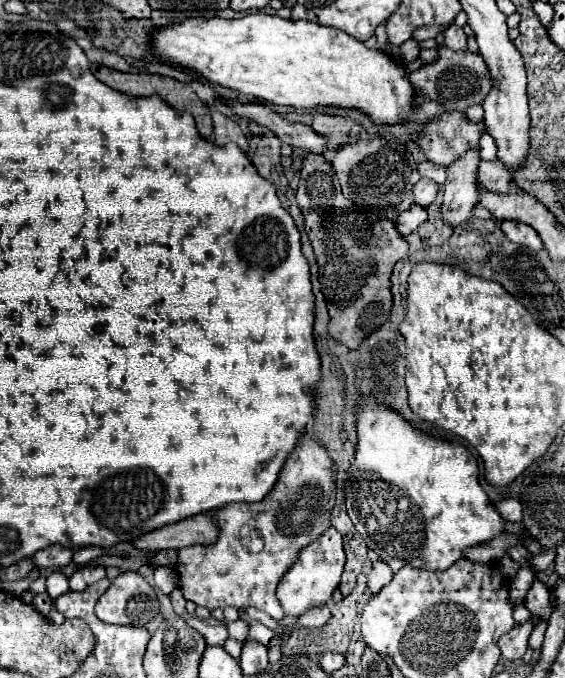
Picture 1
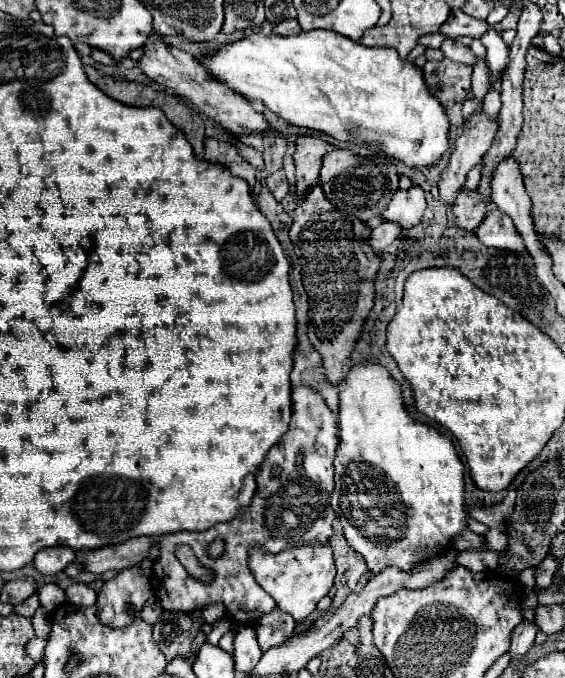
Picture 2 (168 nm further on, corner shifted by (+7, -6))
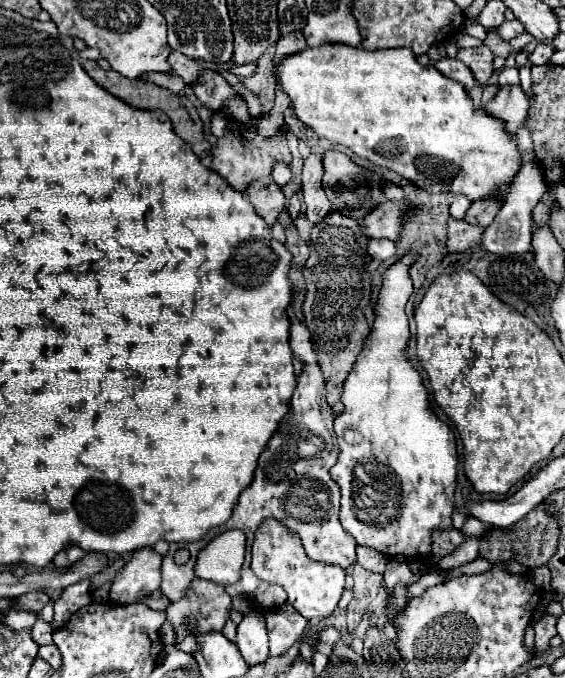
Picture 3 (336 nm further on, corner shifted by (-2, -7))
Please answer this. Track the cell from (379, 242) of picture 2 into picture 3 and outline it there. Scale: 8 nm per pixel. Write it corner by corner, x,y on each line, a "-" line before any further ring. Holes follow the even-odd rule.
370,240
368,242
368,254
374,258
374,260
388,260
392,258
396,252
396,244
392,240

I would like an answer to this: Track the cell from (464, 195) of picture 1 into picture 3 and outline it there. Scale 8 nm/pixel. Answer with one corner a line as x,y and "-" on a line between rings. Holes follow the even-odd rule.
500,86
496,96
484,104
484,110
490,116
504,120
506,130
510,130
512,134
516,134
524,126
528,108
528,96
520,86

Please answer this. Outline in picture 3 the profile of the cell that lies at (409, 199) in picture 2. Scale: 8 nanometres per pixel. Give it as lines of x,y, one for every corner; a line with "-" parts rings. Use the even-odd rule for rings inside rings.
384,202
362,218
362,232
368,238
396,240
402,230
404,214
410,214
406,202

